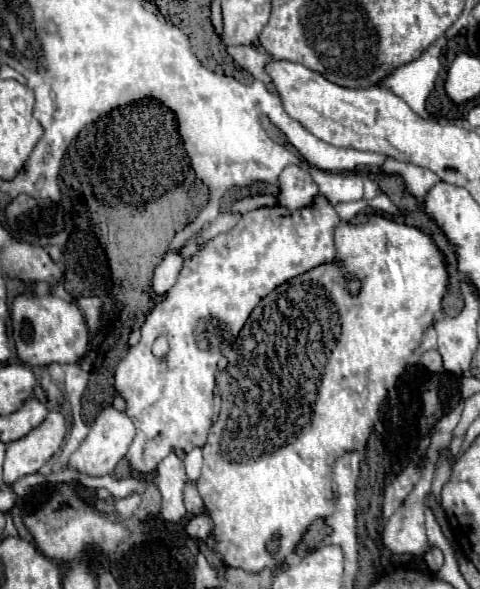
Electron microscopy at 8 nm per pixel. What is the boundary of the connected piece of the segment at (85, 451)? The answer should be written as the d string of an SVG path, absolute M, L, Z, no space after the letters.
M107 407L99 413L99 417L93 421L87 439L81 443L81 447L71 455L69 459L69 467L79 469L81 473L93 475L93 477L101 477L107 475L115 469L115 465L125 457L131 441L135 437L135 425L133 421L127 417L127 413L117 411L115 407Z

